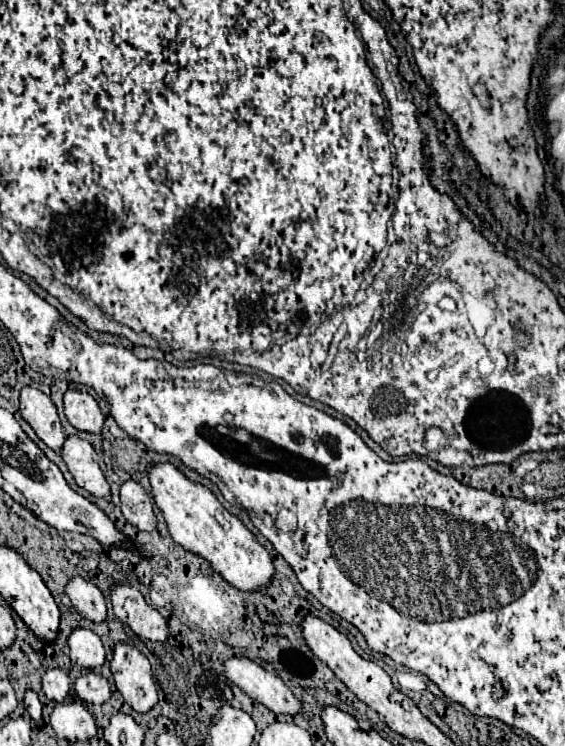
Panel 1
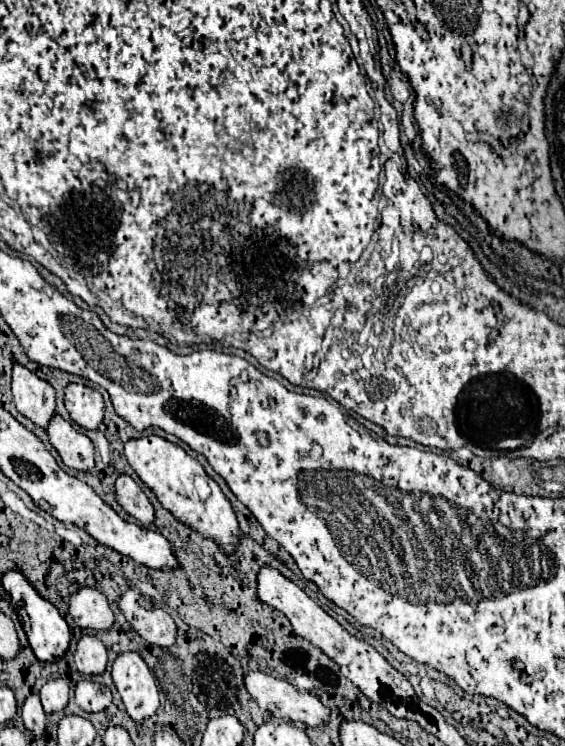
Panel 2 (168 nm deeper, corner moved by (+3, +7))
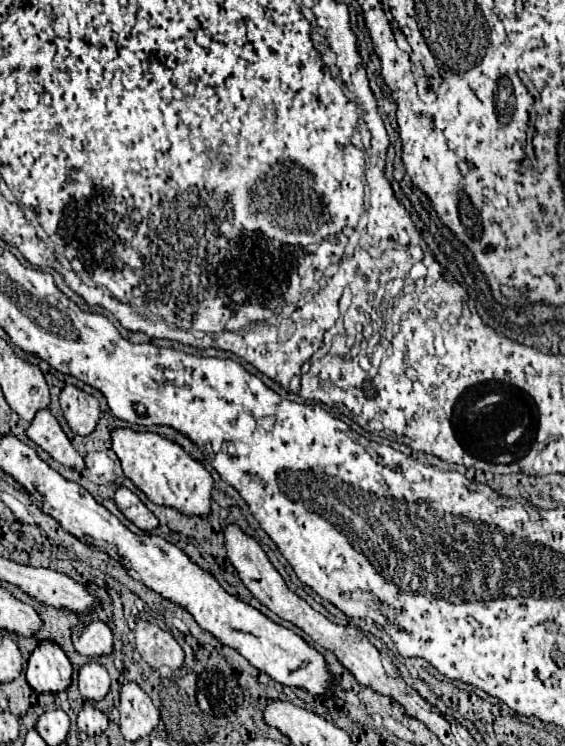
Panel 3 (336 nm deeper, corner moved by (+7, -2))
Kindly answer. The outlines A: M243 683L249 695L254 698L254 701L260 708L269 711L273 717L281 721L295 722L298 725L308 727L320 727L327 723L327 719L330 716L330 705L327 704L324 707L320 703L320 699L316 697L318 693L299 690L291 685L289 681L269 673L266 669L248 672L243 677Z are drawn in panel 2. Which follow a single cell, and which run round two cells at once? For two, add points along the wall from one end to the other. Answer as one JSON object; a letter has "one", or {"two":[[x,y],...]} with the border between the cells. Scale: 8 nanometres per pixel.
{"A":"one"}

